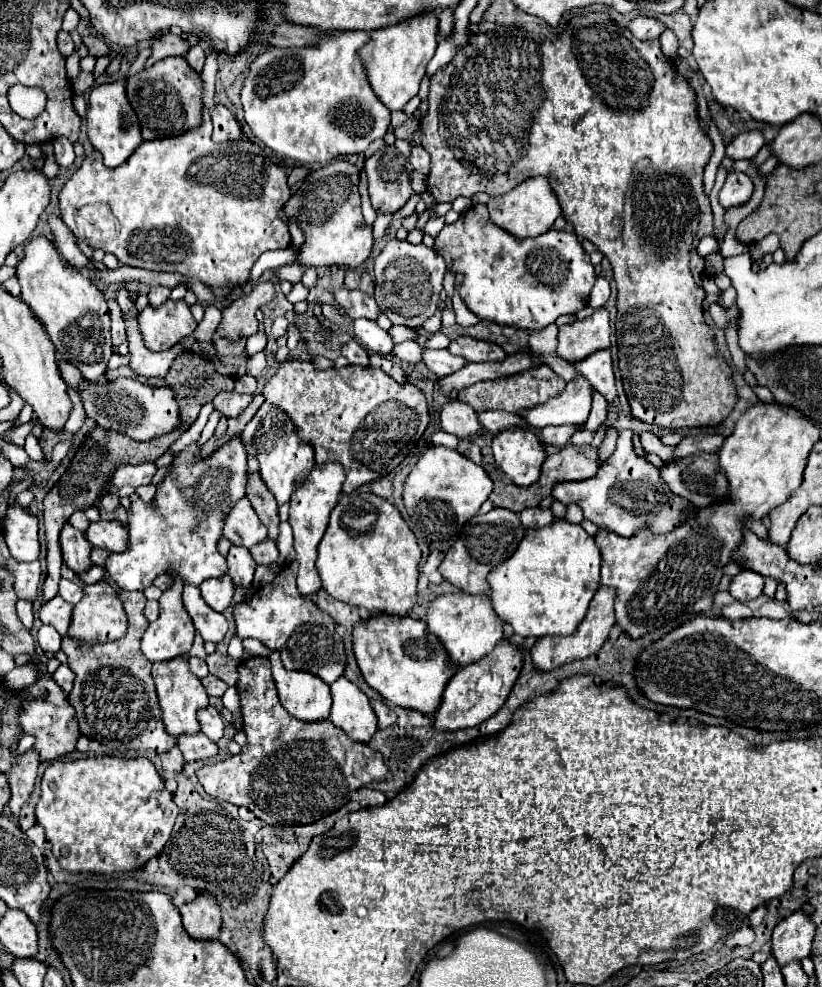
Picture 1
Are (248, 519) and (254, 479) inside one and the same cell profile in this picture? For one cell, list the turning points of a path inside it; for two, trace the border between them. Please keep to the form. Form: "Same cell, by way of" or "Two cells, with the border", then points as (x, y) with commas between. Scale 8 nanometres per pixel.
Two cells, with the border (245, 496), (250, 500), (250, 503), (252, 504), (254, 511), (258, 514), (258, 517), (260, 518), (260, 521), (267, 527), (268, 536)

